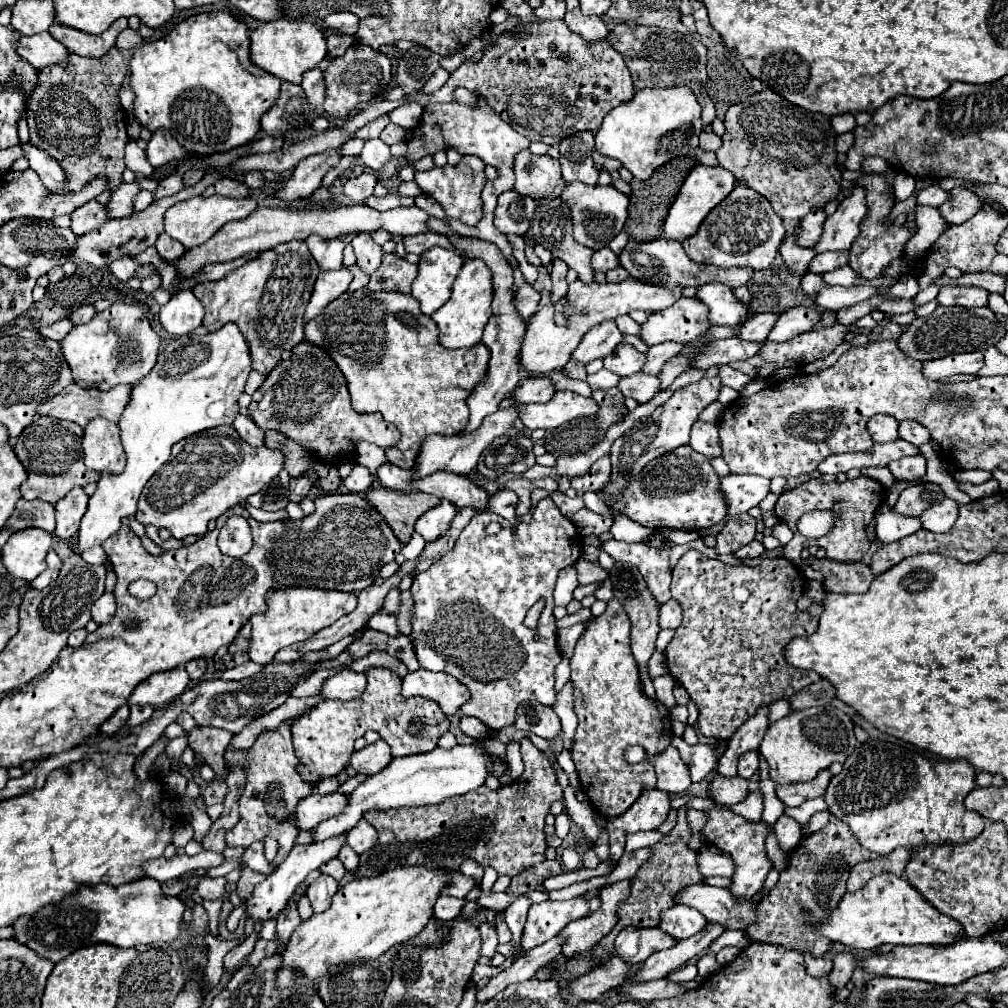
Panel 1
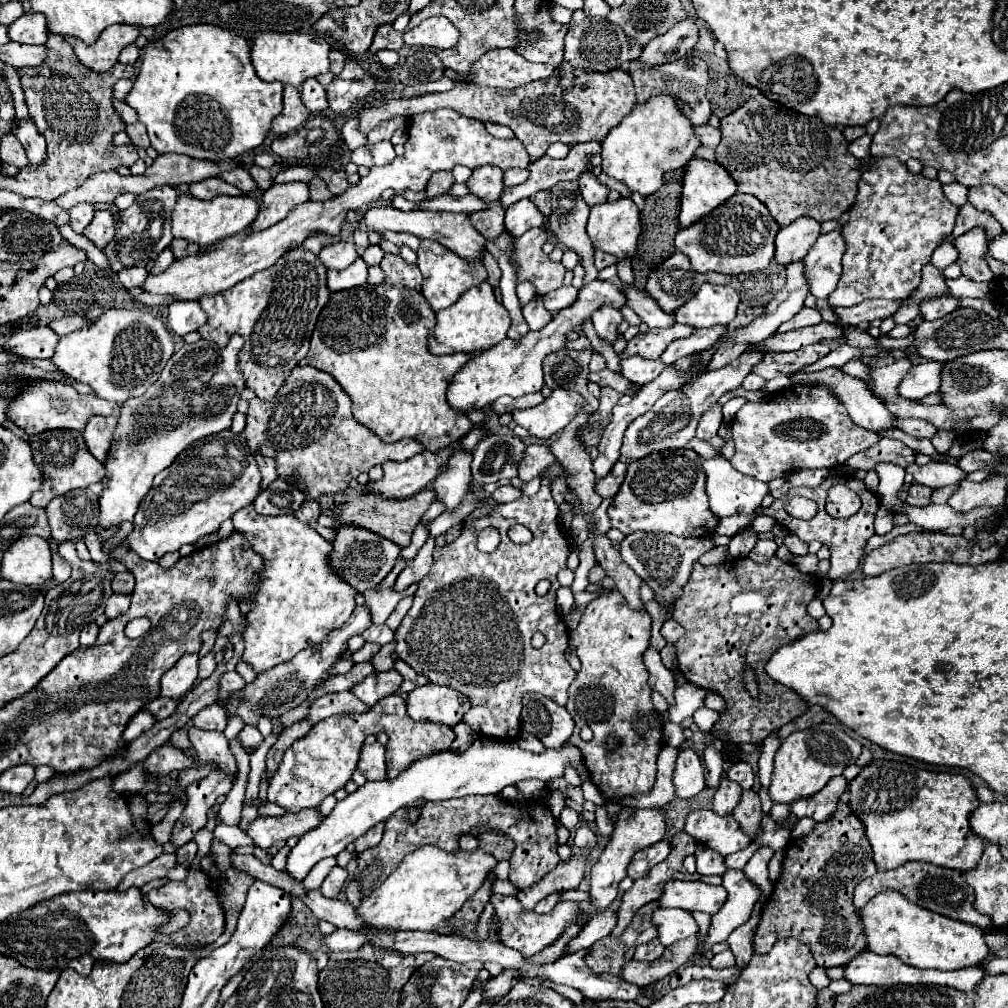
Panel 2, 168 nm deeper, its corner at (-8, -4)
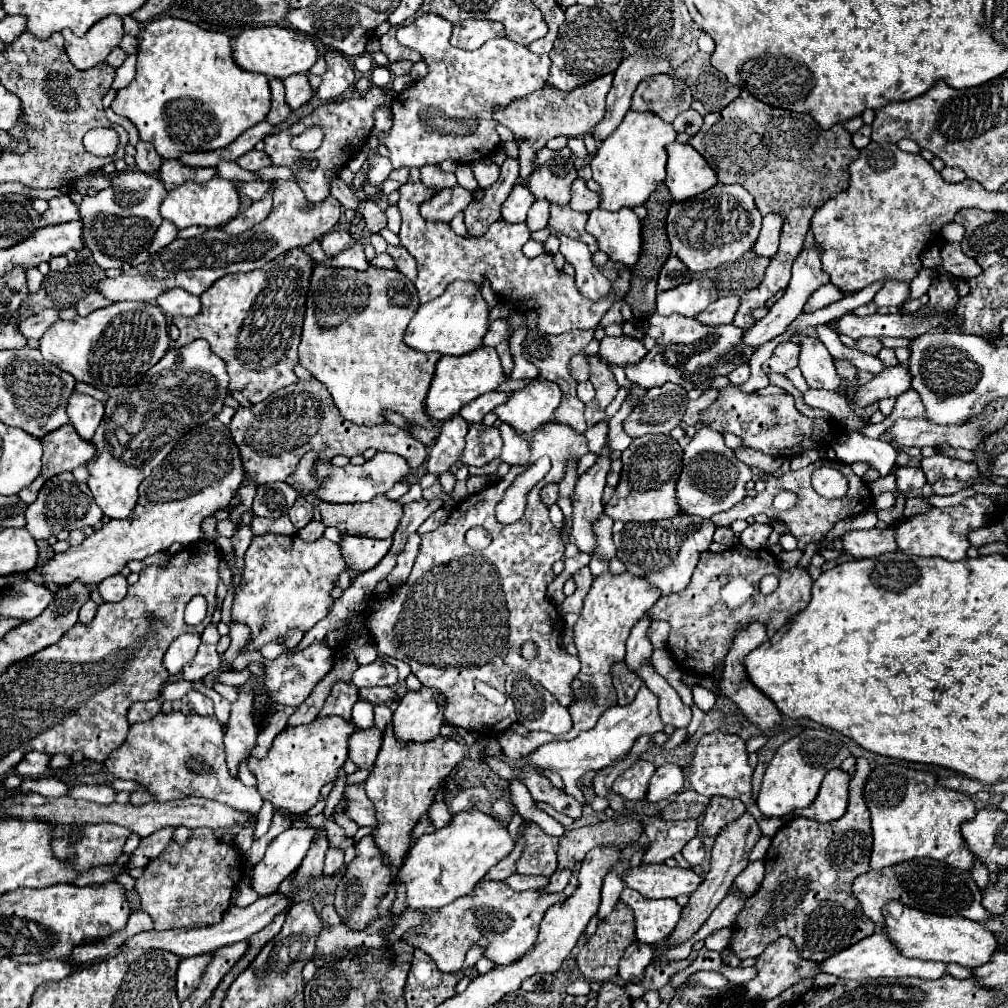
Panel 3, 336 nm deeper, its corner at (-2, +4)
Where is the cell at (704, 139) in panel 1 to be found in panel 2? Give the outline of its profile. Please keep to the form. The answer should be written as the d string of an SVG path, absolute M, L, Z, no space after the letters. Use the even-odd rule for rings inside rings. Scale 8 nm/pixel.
M695 125L693 129L695 129L695 135L701 141L701 145L707 145L707 147L715 149L717 143L721 141L721 131L717 127L711 127L711 125Z

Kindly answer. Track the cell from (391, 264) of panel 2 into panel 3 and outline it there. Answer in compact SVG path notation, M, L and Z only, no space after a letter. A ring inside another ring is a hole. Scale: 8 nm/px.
M389 245L389 247L387 247L387 253L395 259L397 269L399 269L405 277L409 277L411 281L417 279L417 263L415 263L415 259L409 255L409 251L405 251L401 245L399 245L399 247Z

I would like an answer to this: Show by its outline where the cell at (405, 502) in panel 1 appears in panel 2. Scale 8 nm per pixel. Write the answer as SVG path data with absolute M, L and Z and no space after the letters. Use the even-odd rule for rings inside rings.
M423 489L419 491L417 495L413 497L407 497L407 499L379 499L377 495L361 495L359 491L345 491L345 493L339 493L339 495L331 495L329 499L327 497L321 497L321 507L329 509L333 513L333 517L341 523L341 525L355 525L355 527L361 527L361 529L367 529L367 531L373 531L385 539L391 539L393 543L397 543L399 547L407 547L411 543L411 535L413 535L413 529L417 527L417 523L421 521L423 513L429 509L431 501L433 501L433 491L429 489Z

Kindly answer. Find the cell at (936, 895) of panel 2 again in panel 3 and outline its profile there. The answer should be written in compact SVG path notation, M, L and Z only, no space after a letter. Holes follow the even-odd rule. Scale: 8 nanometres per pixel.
M911 859L911 861L903 861L899 865L891 865L879 871L871 869L859 875L859 879L855 879L853 895L855 899L859 899L863 913L879 925L883 925L881 907L891 899L893 901L901 899L905 905L915 907L919 911L939 913L939 915L961 915L977 923L985 923L991 917L995 917L981 905L981 891L969 871L951 867L949 863L935 861L935 859Z

